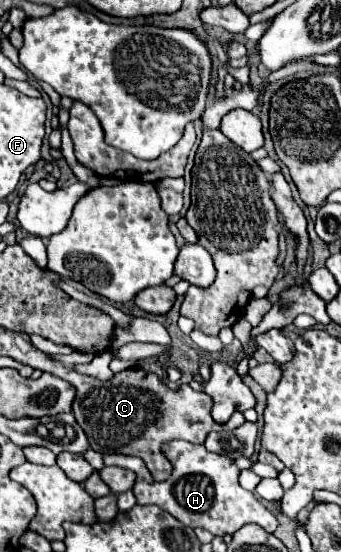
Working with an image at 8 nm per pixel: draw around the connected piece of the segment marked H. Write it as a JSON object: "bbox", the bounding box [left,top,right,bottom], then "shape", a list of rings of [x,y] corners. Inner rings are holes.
{"bbox":[104,440,278,536],"shape":[[[170,440],[166,442],[166,458],[172,460],[174,472],[168,480],[156,482],[152,480],[144,462],[136,456],[124,454],[104,454],[104,466],[122,466],[136,472],[134,494],[138,504],[156,504],[178,518],[184,526],[204,528],[214,536],[226,536],[240,530],[244,524],[254,522],[262,526],[266,532],[274,532],[278,528],[276,516],[248,490],[238,484],[240,468],[226,454],[208,452],[204,446],[186,442],[186,440]]]}

